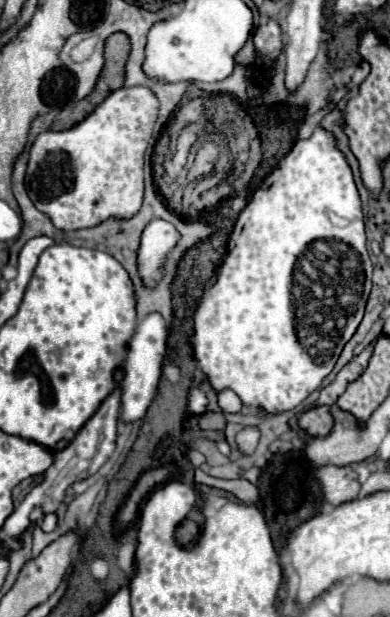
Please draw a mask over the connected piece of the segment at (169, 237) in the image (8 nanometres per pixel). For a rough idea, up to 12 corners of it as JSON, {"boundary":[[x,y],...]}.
{"boundary":[[154,219],[142,233],[138,271],[156,285],[178,241],[172,223]]}

